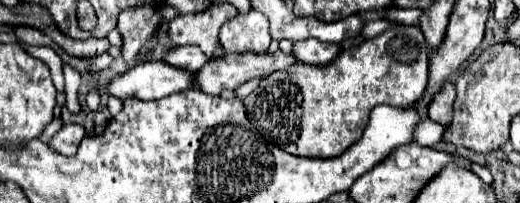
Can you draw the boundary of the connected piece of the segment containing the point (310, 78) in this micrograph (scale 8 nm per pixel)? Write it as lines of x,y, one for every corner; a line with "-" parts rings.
396,26
384,34
362,42
360,46
344,50
332,64
310,66
294,64
292,68
272,72
262,78
258,88
244,100
248,120
258,132
280,150
304,156
304,158
334,158
360,140
370,112
378,104
390,104
396,108
412,108
426,90
428,84
428,44
418,26

